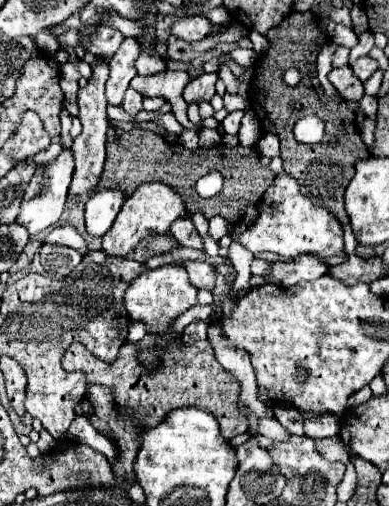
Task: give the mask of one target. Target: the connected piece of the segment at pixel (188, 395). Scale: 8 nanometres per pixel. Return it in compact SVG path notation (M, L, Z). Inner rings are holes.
M147 333L137 343L125 341L113 365L95 359L83 345L75 343L65 353L63 369L67 371L81 369L87 375L87 387L91 387L93 383L101 383L103 387L109 387L109 391L115 397L115 405L119 405L119 409L131 417L131 421L135 423L139 431L147 431L155 427L173 409L197 407L197 409L213 413L213 417L221 425L221 435L225 439L233 439L245 433L247 419L245 415L241 415L239 405L237 405L239 383L235 383L235 379L229 377L229 373L225 373L225 369L219 365L211 343L207 339L197 341L193 345L167 343L163 347L161 363L155 369L147 371L145 365L141 365L139 361L139 353L151 351L155 341L159 341L159 335L153 335L153 333Z

